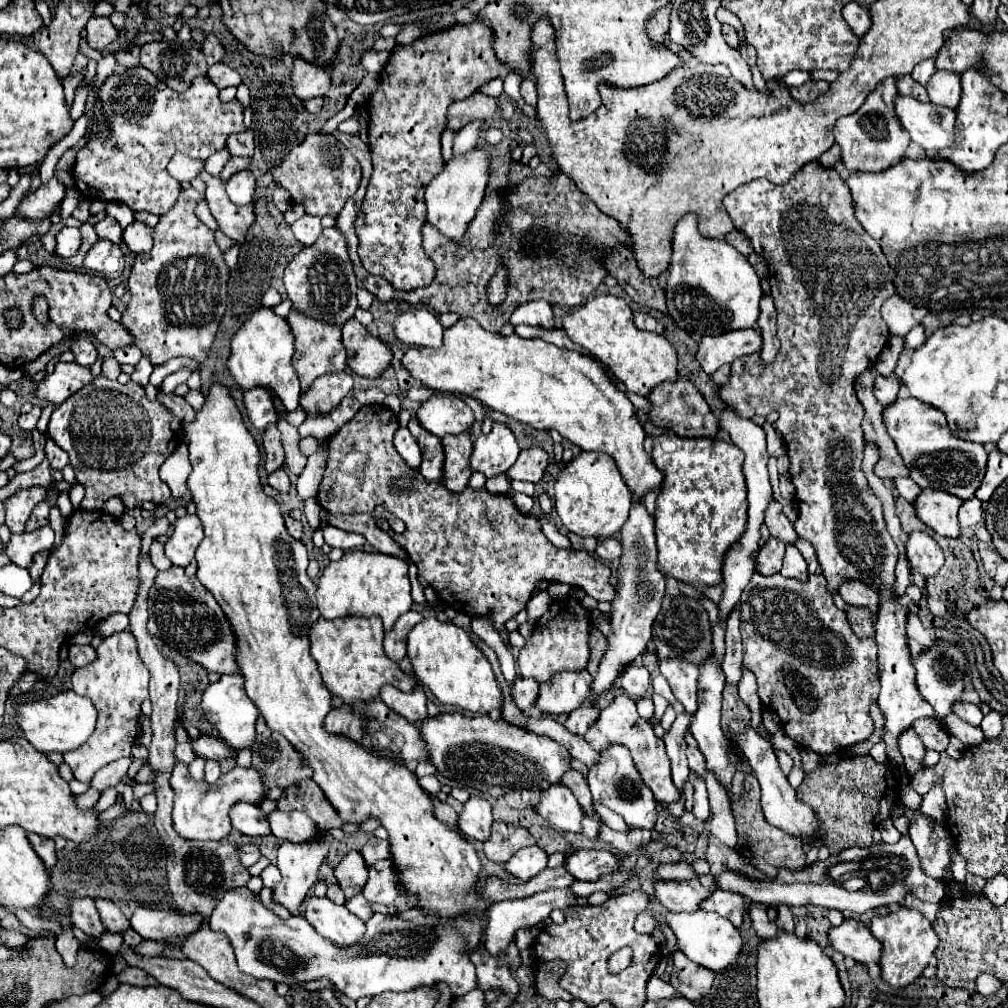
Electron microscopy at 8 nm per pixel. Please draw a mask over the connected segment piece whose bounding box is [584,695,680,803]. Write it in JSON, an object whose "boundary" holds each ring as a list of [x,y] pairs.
{"boundary":[[[616,695],[608,707],[604,707],[600,711],[598,721],[588,729],[588,733],[584,735],[584,739],[596,749],[604,749],[608,743],[622,743],[632,751],[636,769],[642,775],[642,781],[652,789],[654,797],[662,803],[672,803],[676,799],[680,799],[680,791],[674,787],[672,777],[670,777],[670,761],[664,749],[664,741],[658,739],[652,731],[652,725],[648,723],[648,719],[642,719],[636,711],[636,703],[626,697],[626,695]]]}

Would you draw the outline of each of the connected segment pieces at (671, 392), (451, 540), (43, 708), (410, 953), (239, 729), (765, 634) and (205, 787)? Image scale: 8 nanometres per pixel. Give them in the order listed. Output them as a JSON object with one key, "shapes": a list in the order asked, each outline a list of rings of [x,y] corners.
{"shapes":[[[[678,377],[674,383],[664,381],[662,385],[658,385],[650,393],[648,399],[654,405],[648,417],[656,427],[668,429],[668,431],[672,431],[672,433],[676,433],[680,437],[710,437],[710,439],[718,437],[720,425],[718,425],[714,413],[710,411],[704,397],[698,393],[698,389],[686,377]]],[[[366,405],[328,439],[330,457],[318,493],[318,503],[322,505],[322,509],[326,509],[332,515],[338,513],[354,515],[354,513],[372,513],[376,505],[384,505],[394,517],[406,523],[406,531],[402,535],[394,533],[386,519],[378,519],[376,523],[386,533],[392,533],[396,541],[406,549],[406,553],[418,567],[418,575],[424,577],[436,589],[440,601],[470,617],[490,613],[506,645],[508,645],[508,633],[502,631],[502,625],[526,607],[526,601],[530,599],[534,585],[540,579],[560,581],[580,587],[596,601],[614,601],[616,591],[608,583],[610,579],[608,565],[604,565],[600,559],[596,559],[586,551],[566,551],[554,547],[548,541],[548,537],[542,533],[538,519],[520,513],[510,495],[490,493],[484,487],[482,489],[466,487],[460,493],[452,493],[440,483],[424,481],[424,477],[420,477],[416,469],[410,469],[408,465],[404,465],[404,461],[400,461],[400,455],[392,445],[392,433],[396,433],[396,429],[400,427],[398,421],[382,421],[378,417],[396,417],[396,415],[386,405]]],[[[66,689],[66,691],[60,691],[58,695],[50,697],[48,701],[42,699],[42,701],[18,705],[16,707],[16,723],[36,751],[66,753],[66,751],[78,749],[92,735],[92,731],[96,727],[96,709],[90,703],[90,699],[80,697],[74,691]]],[[[248,887],[230,889],[214,909],[208,925],[216,933],[224,933],[234,949],[238,969],[274,983],[288,983],[294,987],[300,981],[328,977],[350,999],[364,995],[380,995],[384,991],[408,991],[420,987],[434,987],[446,983],[452,995],[466,995],[476,989],[476,967],[470,953],[488,949],[498,957],[516,939],[516,931],[532,929],[550,915],[554,907],[566,909],[576,905],[576,895],[570,889],[548,889],[524,899],[492,903],[482,917],[436,917],[436,913],[422,913],[410,909],[398,915],[374,913],[366,921],[366,933],[354,947],[338,949],[328,939],[320,937],[304,917],[290,917],[282,921],[266,909],[258,895]]],[[[240,673],[222,675],[216,683],[210,683],[202,697],[202,709],[204,709],[206,719],[218,729],[220,737],[234,749],[250,747],[254,743],[254,739],[256,739],[254,723],[260,713],[258,713],[256,705],[252,705],[252,699],[244,693],[244,677]]],[[[754,573],[740,597],[740,607],[744,665],[754,671],[758,679],[758,697],[768,709],[778,713],[784,731],[800,747],[818,755],[830,755],[866,741],[874,731],[870,707],[878,701],[880,689],[878,681],[872,681],[872,677],[876,677],[876,643],[874,639],[860,641],[860,637],[852,633],[846,613],[832,603],[824,575],[816,573],[800,583],[786,579],[780,573],[768,577]]],[[[178,761],[174,765],[174,773],[172,773],[172,789],[174,789],[174,811],[172,811],[172,823],[174,829],[186,837],[186,839],[212,839],[212,841],[222,841],[224,837],[228,837],[232,823],[230,823],[230,809],[232,805],[236,805],[238,801],[246,801],[246,803],[264,803],[268,797],[270,787],[264,785],[264,779],[260,777],[260,773],[256,773],[254,767],[234,767],[230,773],[222,775],[218,779],[218,783],[208,785],[208,783],[198,783],[190,777],[188,773],[188,765]]]]}

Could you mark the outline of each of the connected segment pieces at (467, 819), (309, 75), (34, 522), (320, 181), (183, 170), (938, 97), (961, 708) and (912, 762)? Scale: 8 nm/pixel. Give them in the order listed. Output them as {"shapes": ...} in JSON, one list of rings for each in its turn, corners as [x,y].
{"shapes":[[[[472,795],[460,813],[460,831],[466,833],[472,839],[486,841],[490,837],[490,825],[492,825],[492,807],[486,799]]],[[[296,57],[292,69],[292,85],[296,97],[306,101],[310,97],[324,95],[330,89],[330,73],[332,73],[330,65],[320,67],[302,57]]],[[[46,501],[38,503],[26,523],[26,531],[34,531],[36,527],[42,527],[42,525],[48,525],[48,513],[50,513],[50,505]]],[[[326,133],[306,135],[306,139],[300,145],[296,145],[290,151],[290,155],[274,169],[276,185],[288,189],[292,201],[306,205],[306,213],[318,217],[322,215],[336,217],[344,207],[346,199],[356,193],[360,177],[362,177],[360,163],[340,141]]],[[[176,153],[168,165],[168,171],[174,179],[178,179],[180,183],[186,183],[186,181],[192,181],[200,171],[204,169],[204,163],[198,161],[198,159],[190,159],[182,153]]],[[[938,69],[926,83],[926,89],[932,103],[956,107],[960,101],[960,75]]],[[[962,701],[954,705],[954,713],[956,713],[958,717],[962,717],[964,721],[972,723],[972,725],[980,725],[980,721],[982,721],[982,717],[984,717],[978,705],[972,705],[972,703],[962,703]]],[[[912,729],[904,731],[900,735],[900,753],[904,757],[904,767],[908,771],[910,777],[914,777],[916,773],[924,771],[924,755],[926,755],[926,749],[922,745],[922,741],[916,737],[916,733]]]]}

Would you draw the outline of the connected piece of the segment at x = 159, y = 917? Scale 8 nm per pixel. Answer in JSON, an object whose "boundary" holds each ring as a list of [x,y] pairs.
{"boundary":[[[140,907],[130,919],[130,925],[136,933],[140,933],[144,939],[170,939],[170,937],[186,937],[188,933],[194,933],[204,923],[204,917],[196,917],[196,913],[176,913],[176,909],[146,909]]]}

